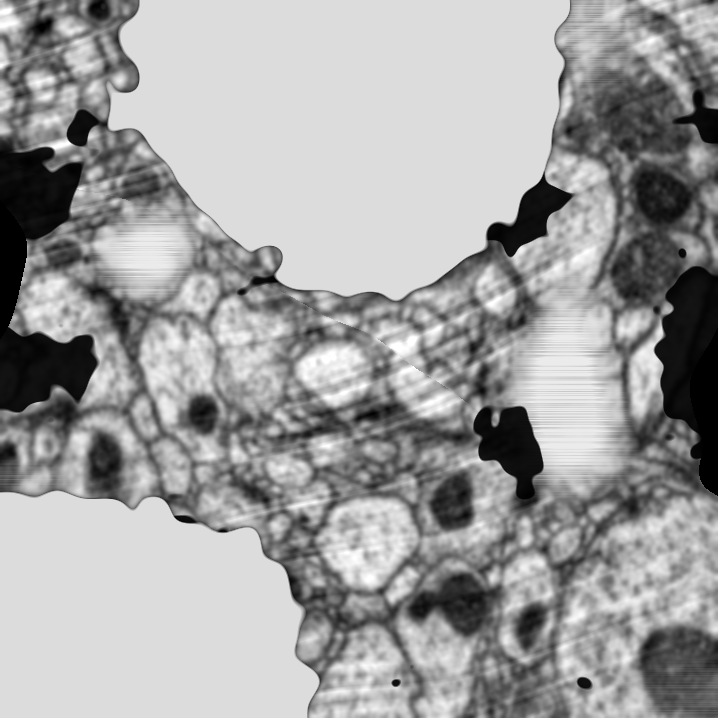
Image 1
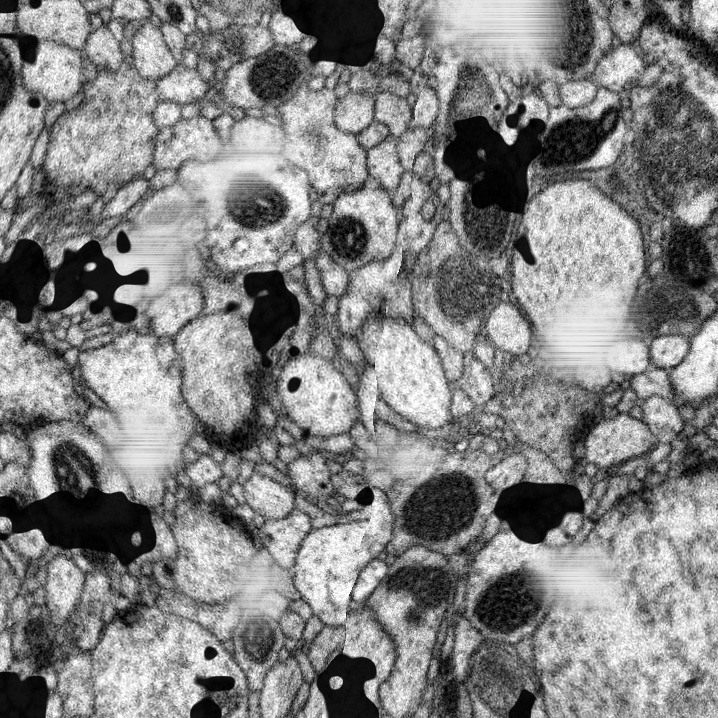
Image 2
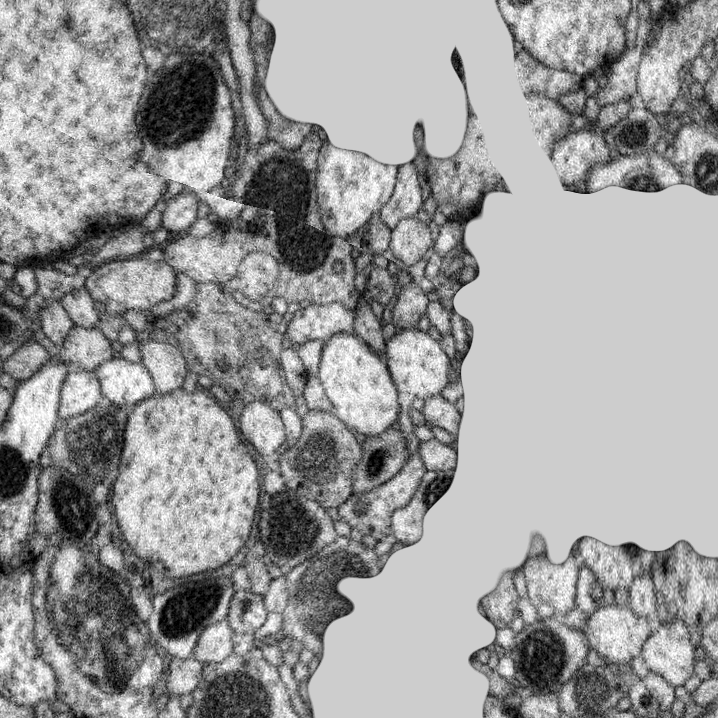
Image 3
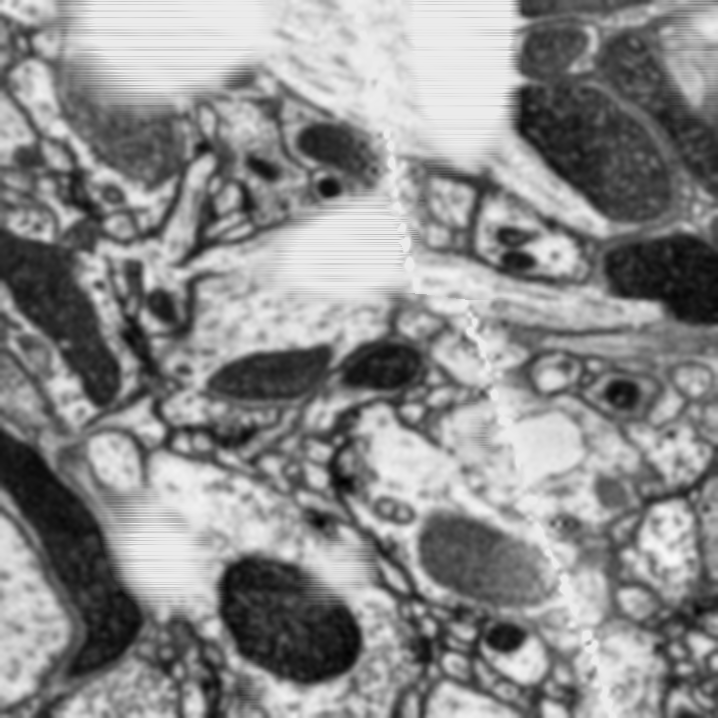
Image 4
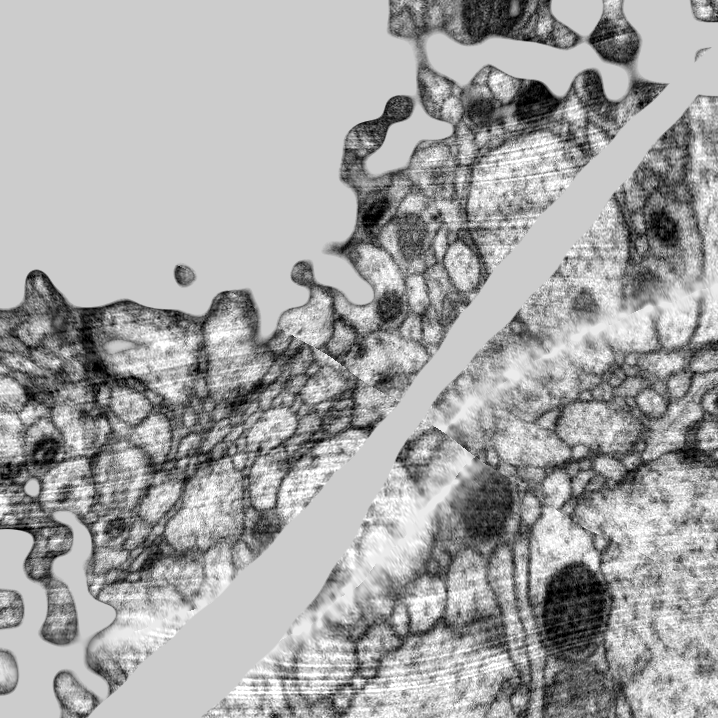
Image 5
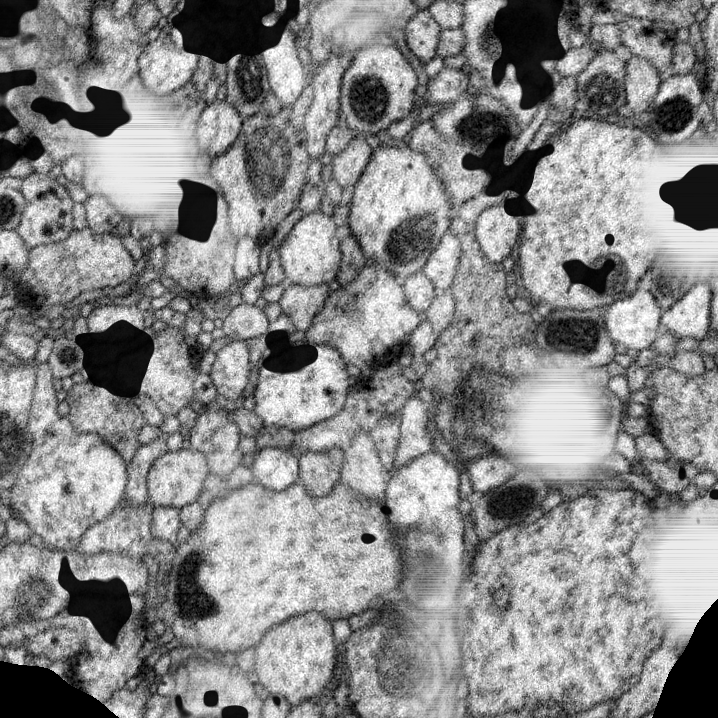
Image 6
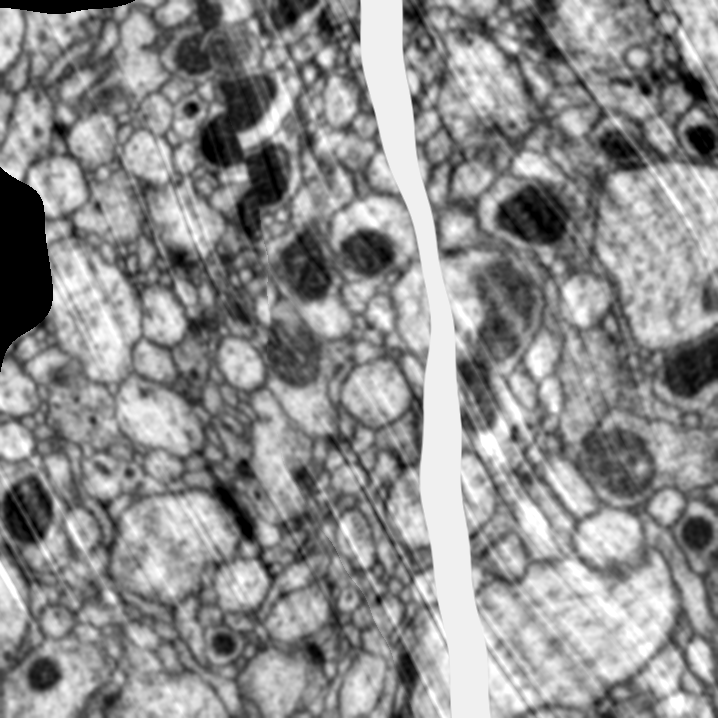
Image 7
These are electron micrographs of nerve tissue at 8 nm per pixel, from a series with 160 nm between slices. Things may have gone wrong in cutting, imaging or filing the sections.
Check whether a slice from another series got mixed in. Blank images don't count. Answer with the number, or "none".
4

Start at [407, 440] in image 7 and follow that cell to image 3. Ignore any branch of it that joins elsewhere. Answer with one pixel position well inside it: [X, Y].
[410, 303]

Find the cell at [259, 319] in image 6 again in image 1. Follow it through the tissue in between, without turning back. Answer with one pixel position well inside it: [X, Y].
[290, 471]

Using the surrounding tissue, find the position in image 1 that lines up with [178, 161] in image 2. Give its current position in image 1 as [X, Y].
[139, 142]

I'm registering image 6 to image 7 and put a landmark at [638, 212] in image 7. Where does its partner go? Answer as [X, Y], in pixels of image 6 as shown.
[573, 161]

